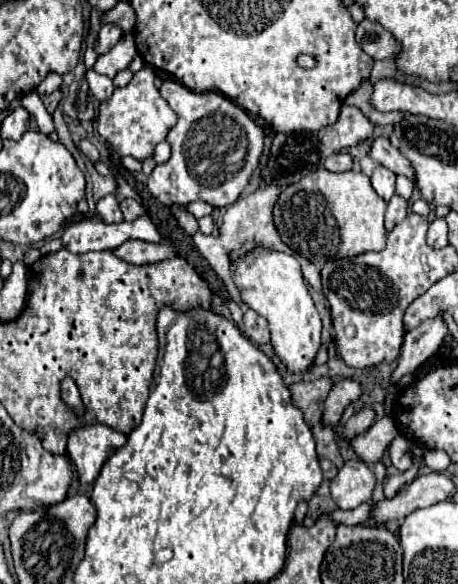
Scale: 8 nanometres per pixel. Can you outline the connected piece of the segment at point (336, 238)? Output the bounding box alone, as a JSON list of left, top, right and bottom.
[273,169,387,265]

